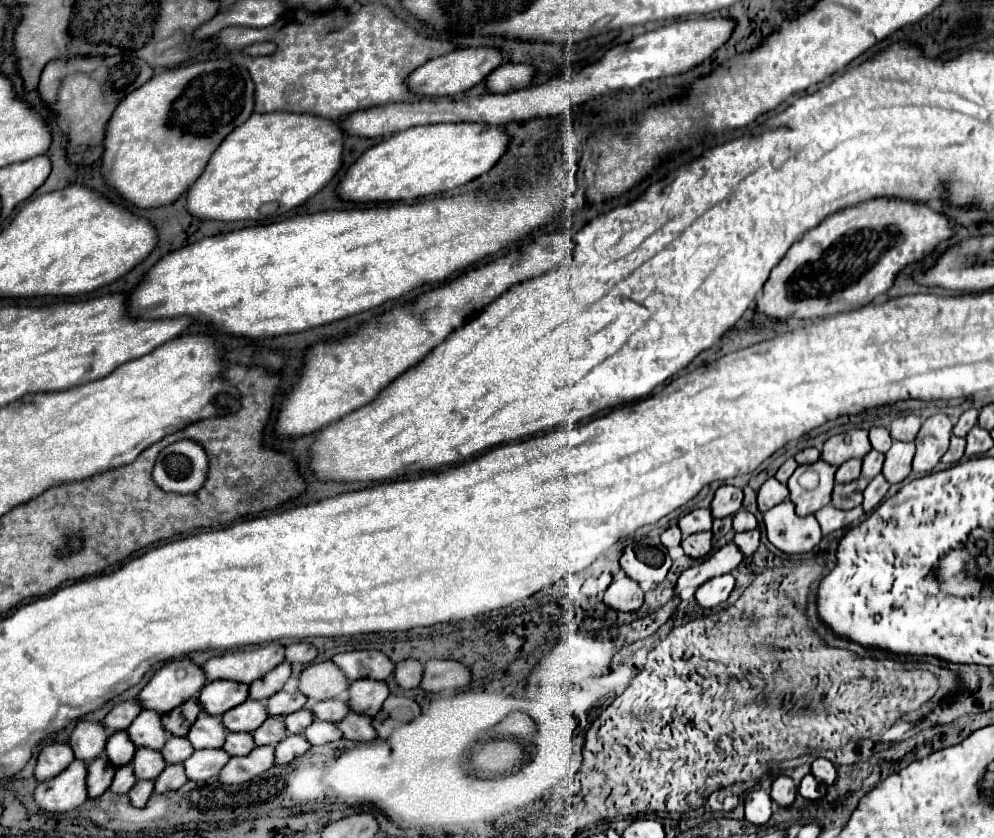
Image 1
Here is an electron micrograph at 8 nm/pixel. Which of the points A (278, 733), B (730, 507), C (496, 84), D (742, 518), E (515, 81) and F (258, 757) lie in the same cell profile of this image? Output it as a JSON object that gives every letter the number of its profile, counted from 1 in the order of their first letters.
{"A":1,"B":2,"C":3,"D":4,"E":3,"F":5}

